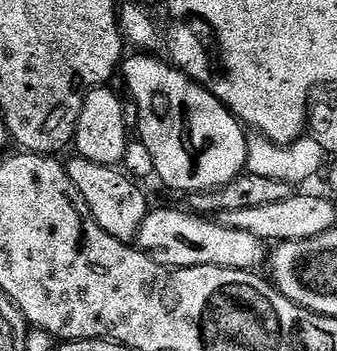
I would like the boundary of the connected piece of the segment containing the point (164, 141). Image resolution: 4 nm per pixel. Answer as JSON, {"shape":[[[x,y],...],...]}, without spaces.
{"shape":[[[136,55],[140,57],[129,56],[122,65],[122,77],[124,73],[124,81],[128,84],[128,93],[132,96],[132,101],[136,104],[136,121],[140,124],[140,141],[144,144],[144,149],[148,152],[148,157],[152,160],[152,165],[156,168],[156,173],[169,185],[172,189],[177,189],[183,195],[191,195],[193,193],[205,193],[211,189],[217,189],[223,185],[228,185],[235,177],[240,176],[245,172],[248,163],[248,138],[249,134],[246,132],[245,126],[235,115],[228,110],[228,108],[216,98],[209,89],[203,89],[200,84],[191,79],[177,69],[175,65],[169,63],[167,60],[159,61],[156,55]]]}

